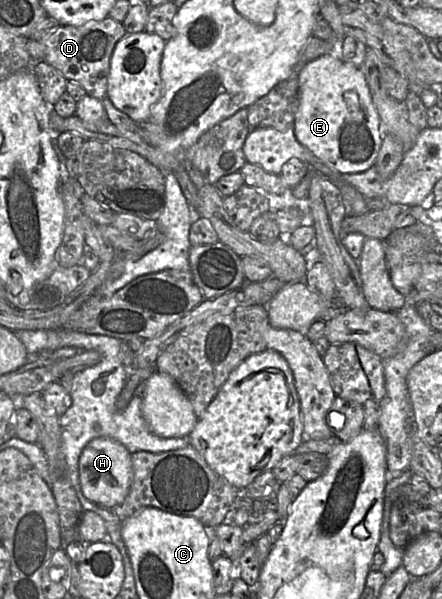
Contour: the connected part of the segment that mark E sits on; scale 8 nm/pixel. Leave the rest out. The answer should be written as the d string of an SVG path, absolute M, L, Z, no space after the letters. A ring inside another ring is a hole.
M335 54L323 55L298 71L298 107L294 134L318 160L342 174L364 172L376 163L382 144L381 122L373 103L362 67L344 62Z

